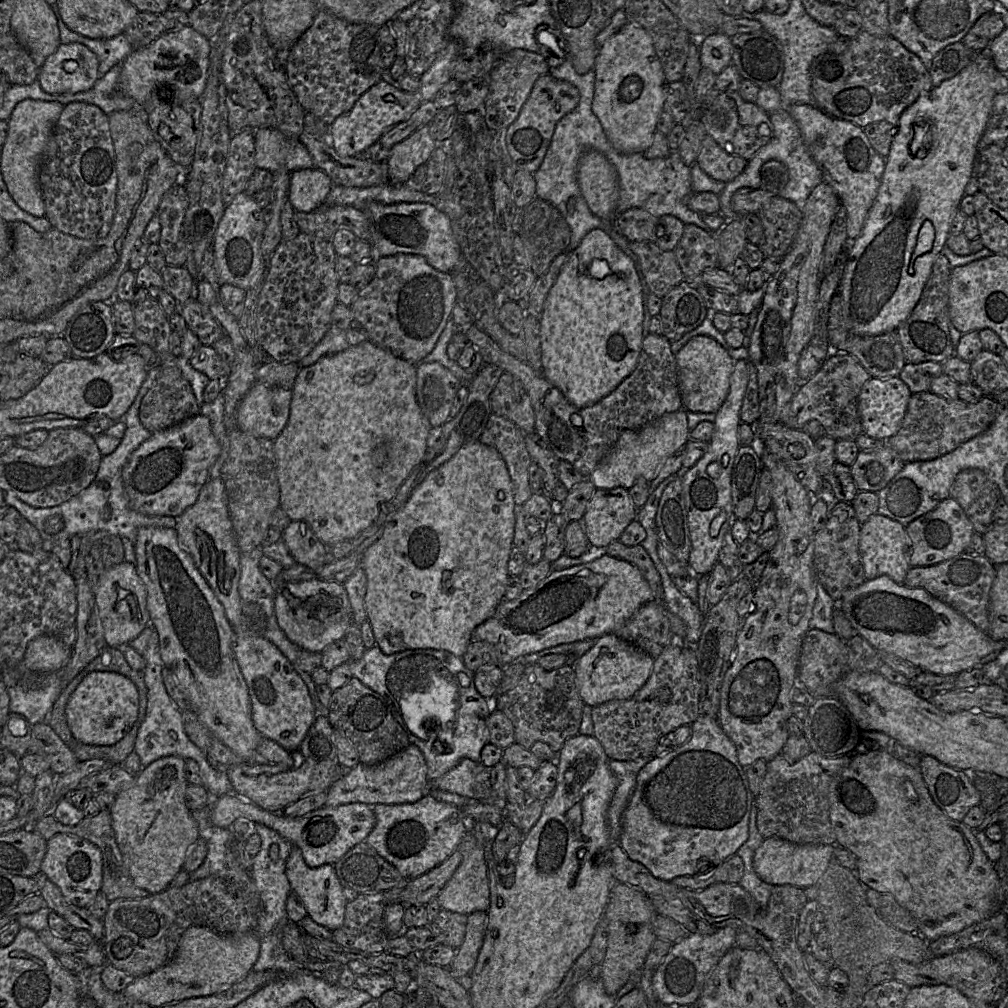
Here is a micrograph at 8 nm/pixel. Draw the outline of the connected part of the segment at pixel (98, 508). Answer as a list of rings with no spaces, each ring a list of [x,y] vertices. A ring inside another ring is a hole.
[[[159,366],[147,372],[147,376],[134,402],[122,419],[126,428],[120,444],[112,453],[102,457],[96,478],[87,488],[60,505],[45,508],[30,506],[21,501],[12,492],[4,492],[5,504],[16,508],[24,519],[31,522],[45,543],[52,543],[53,541],[63,540],[73,535],[83,535],[97,530],[107,531],[120,538],[127,538],[134,542],[139,529],[142,527],[175,528],[177,517],[148,516],[134,510],[130,506],[122,479],[123,468],[131,453],[152,435],[152,433],[142,425],[139,419],[139,407],[141,400],[152,387],[159,374]],[[53,515],[62,516],[65,522],[64,528],[57,534],[49,534],[44,529],[46,520]]]

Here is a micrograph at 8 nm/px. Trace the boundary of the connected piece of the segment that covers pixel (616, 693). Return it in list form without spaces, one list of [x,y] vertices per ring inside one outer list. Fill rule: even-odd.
[[[614,633],[599,637],[593,647],[577,659],[574,663],[575,684],[583,702],[595,707],[612,700],[628,700],[642,688],[648,680],[654,664],[654,658],[636,647],[635,645],[620,639]]]

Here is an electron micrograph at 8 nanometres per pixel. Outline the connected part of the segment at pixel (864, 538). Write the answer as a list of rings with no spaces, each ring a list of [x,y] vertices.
[[[878,512],[861,524],[859,553],[866,580],[887,575],[896,583],[903,584],[911,567],[909,564],[910,539],[905,527],[900,522]]]

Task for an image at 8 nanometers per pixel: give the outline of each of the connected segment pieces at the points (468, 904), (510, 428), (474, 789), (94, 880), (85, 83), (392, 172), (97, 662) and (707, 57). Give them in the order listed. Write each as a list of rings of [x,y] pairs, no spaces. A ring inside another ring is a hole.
[[[474,822],[470,827],[476,838],[475,847],[463,856],[462,862],[436,897],[441,909],[465,915],[489,909],[490,890],[481,823]]]
[[[491,413],[478,440],[495,448],[504,459],[513,485],[514,502],[522,506],[532,495],[528,472],[532,459],[524,433],[510,420]]]
[[[462,759],[439,778],[429,781],[430,789],[439,789],[470,799],[488,800],[491,794],[490,768],[481,762]]]
[[[64,833],[54,835],[46,844],[41,873],[60,889],[68,904],[87,908],[102,884],[102,856],[99,848],[86,839]]]
[[[81,43],[60,44],[39,69],[37,80],[49,94],[89,90],[98,79],[97,56]]]
[[[427,124],[394,145],[386,161],[390,184],[408,182],[415,169],[429,160],[437,144]]]
[[[106,645],[101,652],[98,654],[98,656],[93,659],[86,667],[86,675],[90,672],[94,671],[105,671],[105,672],[116,672],[119,673],[128,679],[130,679],[133,684],[135,685],[137,691],[138,691],[138,713],[144,713],[146,712],[147,707],[147,688],[145,685],[145,682],[143,680],[142,673],[133,670],[127,661],[125,660],[124,654],[122,652],[122,649],[117,647],[110,647]]]
[[[721,33],[709,35],[702,40],[699,52],[701,66],[718,75],[731,65],[733,54],[731,38]]]

